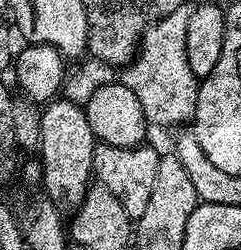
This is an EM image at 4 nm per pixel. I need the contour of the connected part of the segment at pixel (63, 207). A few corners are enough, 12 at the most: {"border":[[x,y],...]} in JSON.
{"border":[[43,106],[43,196],[61,215],[82,207],[97,144],[81,106]]}

